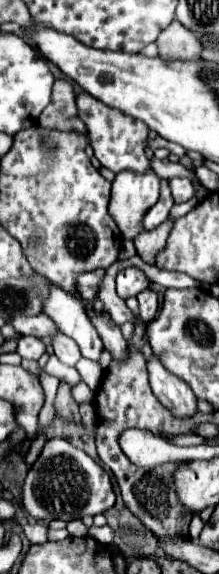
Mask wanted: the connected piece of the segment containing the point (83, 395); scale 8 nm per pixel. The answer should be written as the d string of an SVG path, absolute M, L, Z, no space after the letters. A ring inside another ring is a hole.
M80 382L80 384L76 384L76 386L72 388L72 398L74 398L78 404L90 402L90 400L94 398L94 392L92 392L84 382Z

